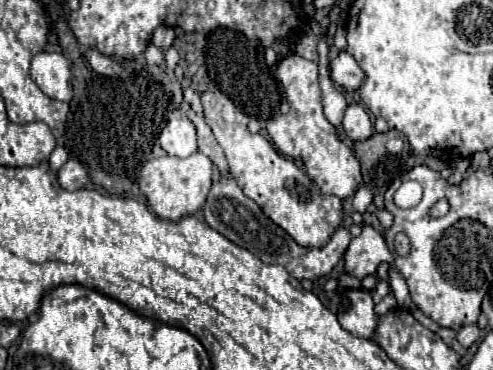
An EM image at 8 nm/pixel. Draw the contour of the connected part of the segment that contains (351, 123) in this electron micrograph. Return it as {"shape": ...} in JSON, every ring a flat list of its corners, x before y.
{"shape":[[351,104,347,108,343,118,343,128,351,140,367,140,373,134,373,122,367,110,359,104]]}

